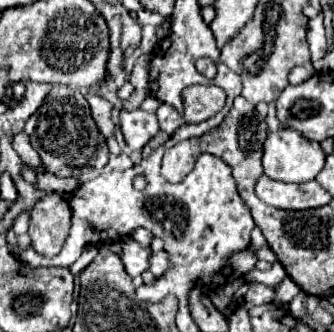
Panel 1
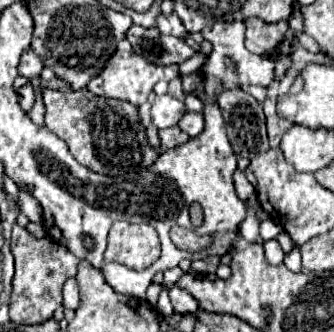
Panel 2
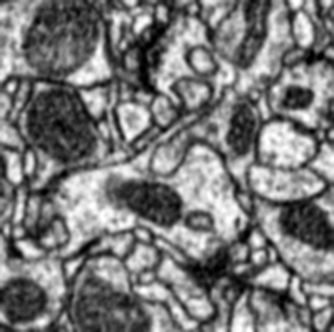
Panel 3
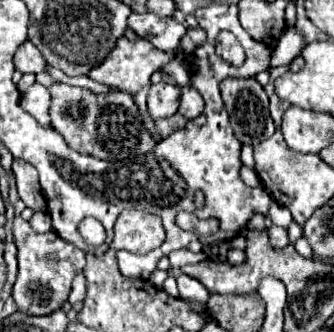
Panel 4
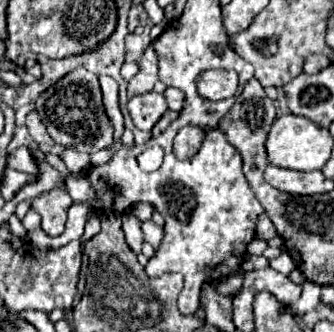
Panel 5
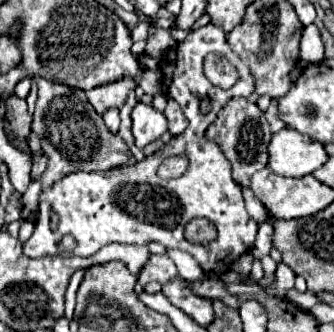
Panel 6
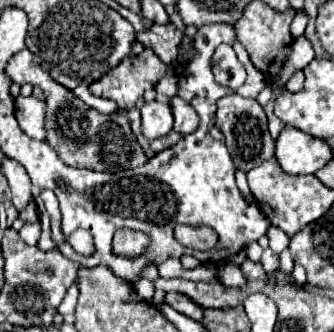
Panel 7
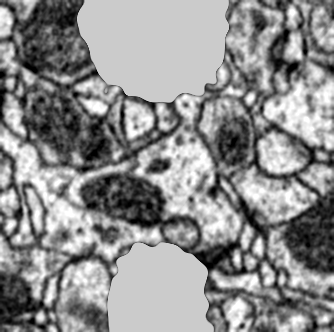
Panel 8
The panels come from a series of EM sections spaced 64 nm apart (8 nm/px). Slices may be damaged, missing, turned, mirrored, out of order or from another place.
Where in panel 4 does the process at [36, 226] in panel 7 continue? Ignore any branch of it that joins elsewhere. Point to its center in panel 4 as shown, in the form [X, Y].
[41, 221]

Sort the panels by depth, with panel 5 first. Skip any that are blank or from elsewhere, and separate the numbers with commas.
5, 1, 3, 6, 8, 7, 4, 2

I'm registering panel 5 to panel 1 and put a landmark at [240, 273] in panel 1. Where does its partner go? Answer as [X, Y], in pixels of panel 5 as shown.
[245, 257]

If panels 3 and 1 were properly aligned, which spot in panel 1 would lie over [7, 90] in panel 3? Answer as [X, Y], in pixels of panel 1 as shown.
[17, 92]

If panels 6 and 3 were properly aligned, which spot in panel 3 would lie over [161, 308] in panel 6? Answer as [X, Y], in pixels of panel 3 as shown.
[157, 301]

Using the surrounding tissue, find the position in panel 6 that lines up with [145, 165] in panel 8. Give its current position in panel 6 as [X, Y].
[161, 167]

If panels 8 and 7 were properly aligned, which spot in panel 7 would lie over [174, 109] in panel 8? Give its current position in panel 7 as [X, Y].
[189, 111]

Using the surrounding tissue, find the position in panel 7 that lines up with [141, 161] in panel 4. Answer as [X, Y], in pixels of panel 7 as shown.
[137, 175]

